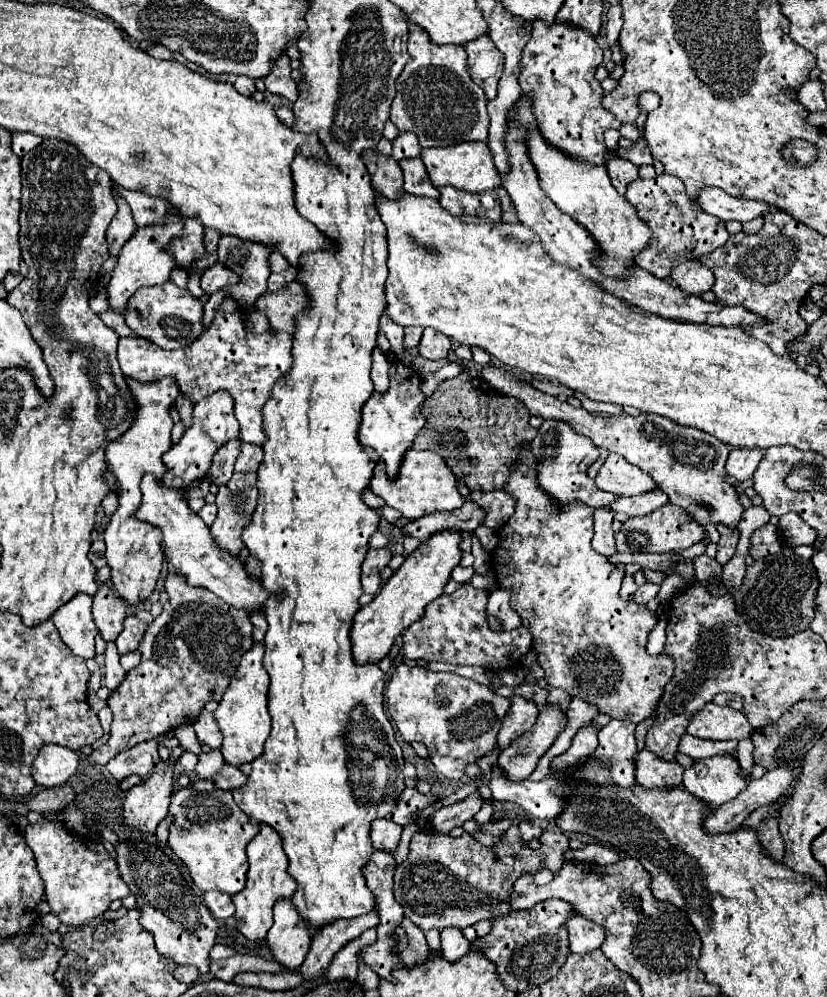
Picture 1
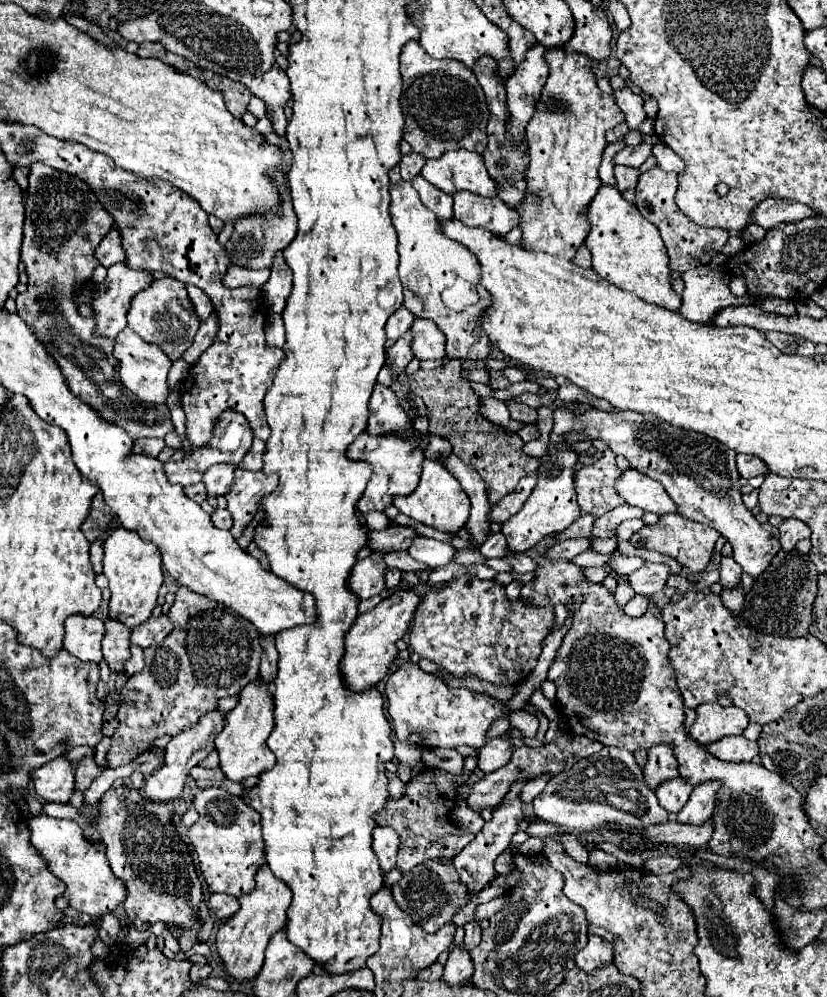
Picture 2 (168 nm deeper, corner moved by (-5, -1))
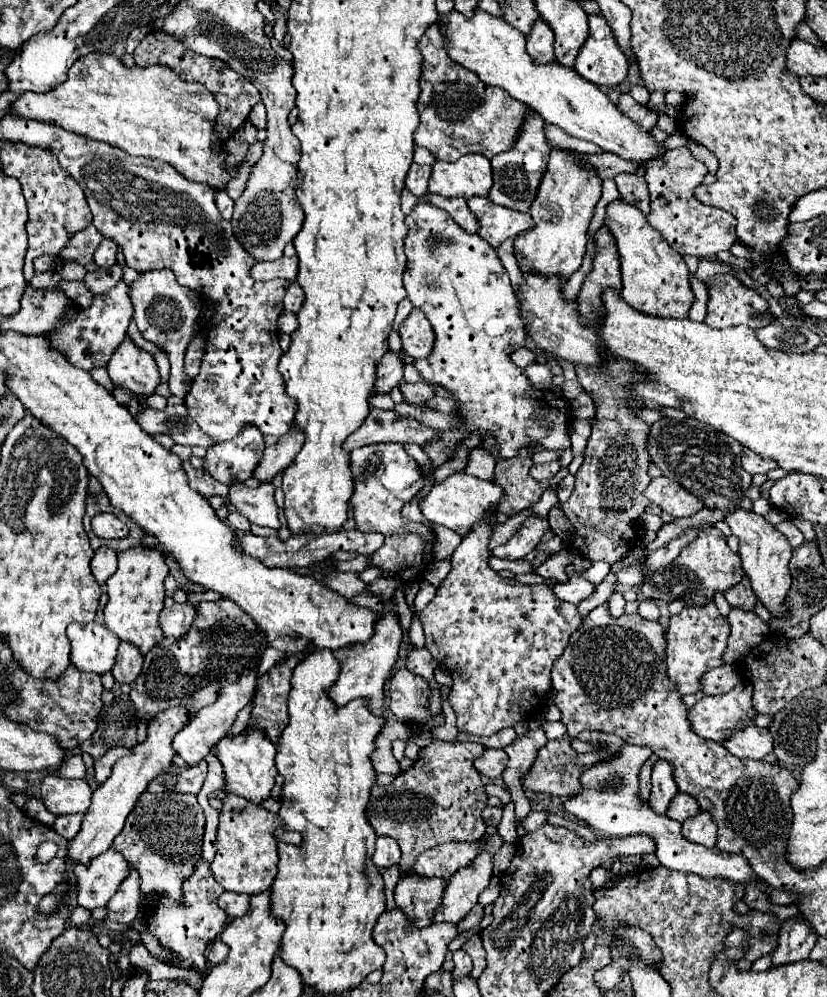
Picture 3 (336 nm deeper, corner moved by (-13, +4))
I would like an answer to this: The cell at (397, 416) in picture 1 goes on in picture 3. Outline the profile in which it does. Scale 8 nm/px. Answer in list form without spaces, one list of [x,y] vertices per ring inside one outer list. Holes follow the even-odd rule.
[[[374,443],[358,447],[350,453],[352,473],[354,473],[354,495],[350,505],[354,507],[354,519],[360,531],[380,531],[384,533],[384,545],[372,555],[372,565],[380,567],[384,577],[416,581],[422,571],[432,561],[434,533],[426,525],[412,523],[400,515],[404,503],[408,503],[422,487],[424,475],[420,465],[406,453],[400,443]]]

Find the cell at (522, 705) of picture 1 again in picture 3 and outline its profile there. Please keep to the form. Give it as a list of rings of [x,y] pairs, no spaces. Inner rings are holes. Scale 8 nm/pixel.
[[[486,749],[484,755],[474,761],[474,765],[482,775],[500,777],[508,765],[508,755],[504,749]]]

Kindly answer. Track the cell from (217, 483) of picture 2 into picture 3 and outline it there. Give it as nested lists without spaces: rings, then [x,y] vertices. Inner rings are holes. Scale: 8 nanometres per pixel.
[[[240,481],[230,483],[228,487],[228,501],[234,505],[250,523],[264,525],[264,527],[280,527],[278,521],[278,505],[274,501],[274,485],[268,487],[246,487]]]

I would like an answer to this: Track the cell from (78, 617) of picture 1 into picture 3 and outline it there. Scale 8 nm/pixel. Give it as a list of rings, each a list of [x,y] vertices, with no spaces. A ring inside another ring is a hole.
[[[90,621],[90,623],[70,623],[68,639],[72,645],[70,661],[82,669],[92,673],[106,673],[112,669],[118,649],[118,635],[110,633],[106,625]]]

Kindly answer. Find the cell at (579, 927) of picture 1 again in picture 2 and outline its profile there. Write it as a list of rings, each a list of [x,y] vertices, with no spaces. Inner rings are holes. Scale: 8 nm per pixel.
[[[588,936],[586,948],[576,954],[576,966],[582,972],[592,972],[606,964],[614,964],[612,944],[600,936]]]

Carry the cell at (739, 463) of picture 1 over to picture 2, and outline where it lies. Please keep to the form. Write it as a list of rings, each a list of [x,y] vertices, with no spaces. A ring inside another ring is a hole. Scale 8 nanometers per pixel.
[[[738,454],[736,458],[736,464],[738,464],[738,472],[744,480],[748,478],[754,478],[758,474],[766,474],[766,464],[762,460],[758,460],[756,456],[748,456],[748,454]]]

